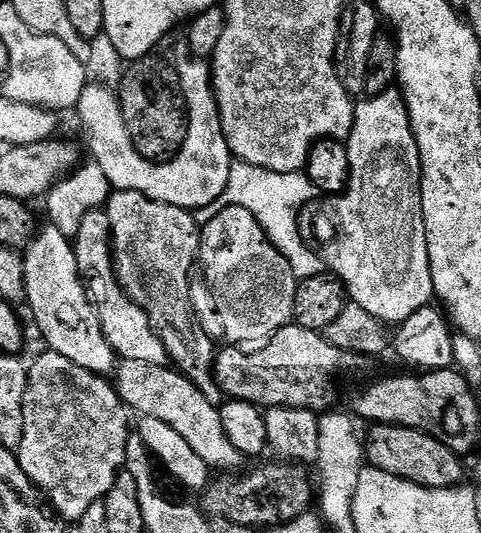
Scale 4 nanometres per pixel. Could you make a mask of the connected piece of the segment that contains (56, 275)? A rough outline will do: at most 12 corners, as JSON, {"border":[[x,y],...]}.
{"border":[[40,227],[25,308],[48,349],[104,378],[117,357],[74,243]]}

